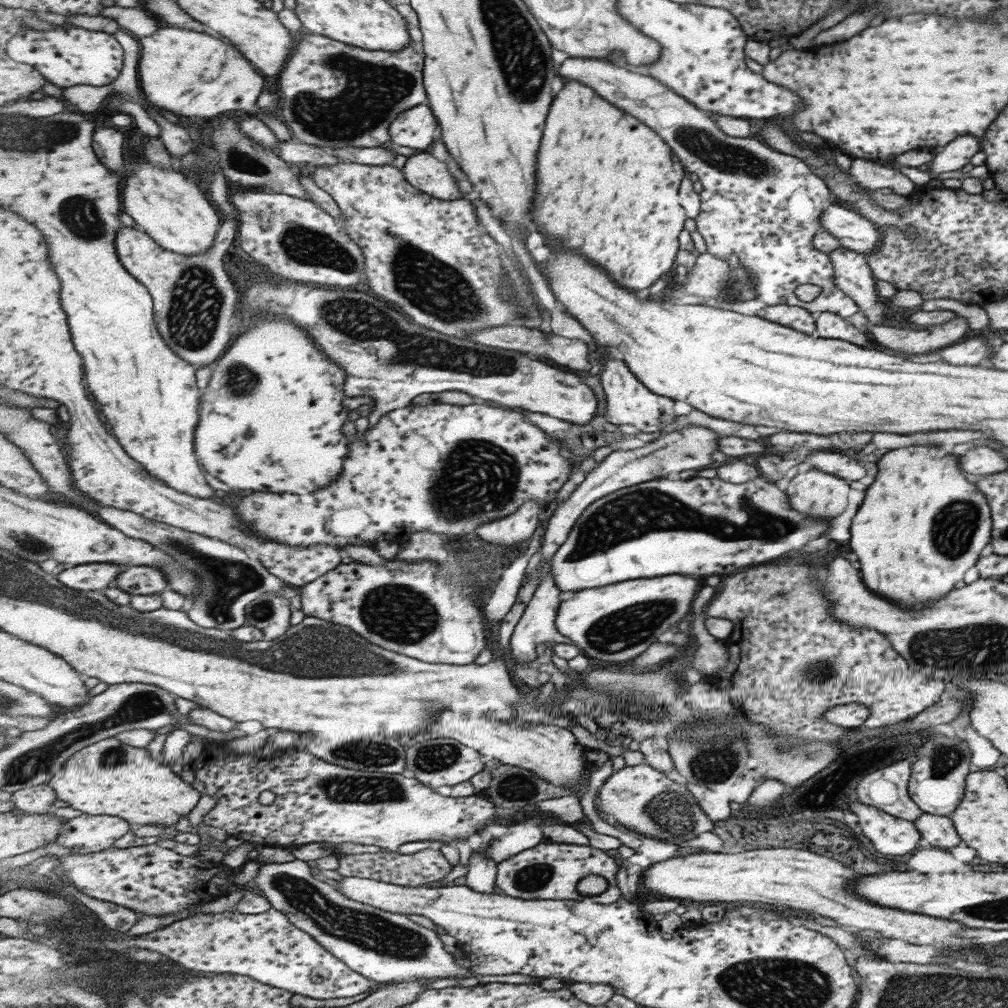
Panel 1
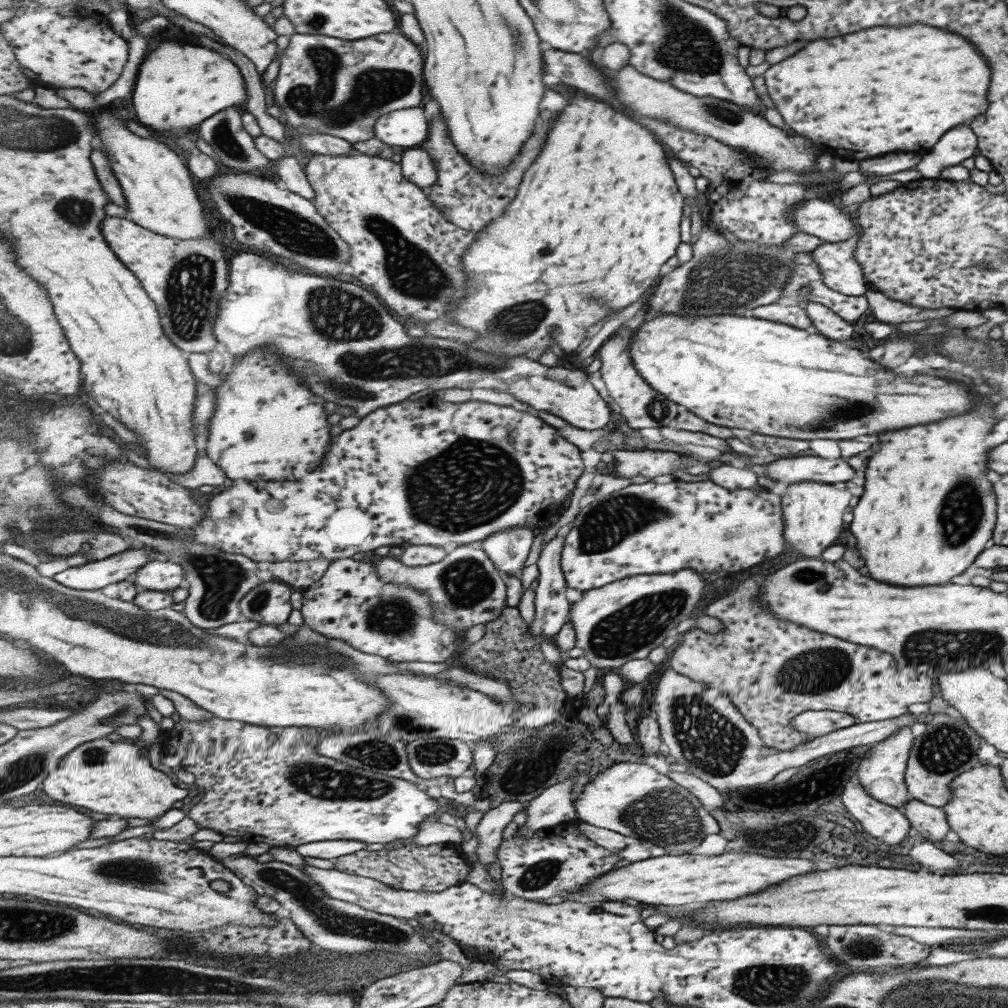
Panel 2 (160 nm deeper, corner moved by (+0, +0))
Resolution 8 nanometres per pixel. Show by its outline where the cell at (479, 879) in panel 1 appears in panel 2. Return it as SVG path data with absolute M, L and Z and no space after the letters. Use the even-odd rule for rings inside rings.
M517 801L504 802L484 813L476 828L478 838L476 854L479 864L487 869L489 864L499 861L498 848L503 844L505 829L513 822L515 814L519 814L521 810L527 811L527 805Z

